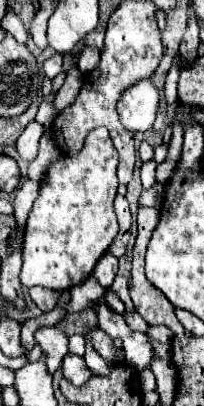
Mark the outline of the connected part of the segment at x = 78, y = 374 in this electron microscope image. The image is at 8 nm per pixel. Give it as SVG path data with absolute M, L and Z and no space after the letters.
M67 355L65 361L63 361L63 377L67 381L71 381L75 387L81 387L89 381L93 373L89 371L87 363L83 357L77 357L77 355Z

